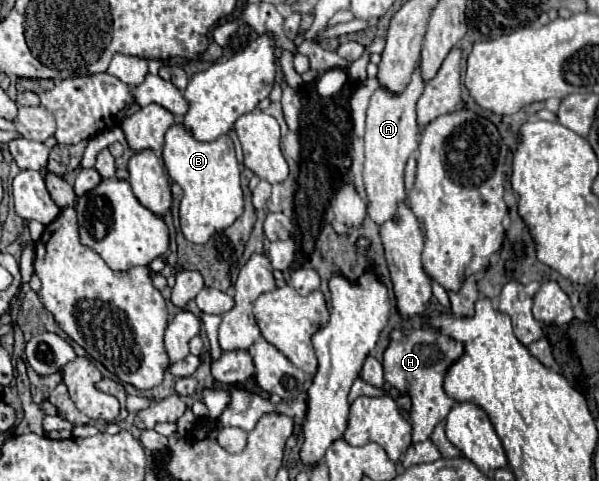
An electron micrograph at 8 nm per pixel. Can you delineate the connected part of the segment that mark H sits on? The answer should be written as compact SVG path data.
M394 329L390 333L390 343L384 349L384 379L398 389L398 393L410 397L410 423L414 427L412 431L412 443L426 441L432 433L432 429L442 421L452 405L456 403L450 399L442 385L446 377L446 369L464 353L462 343L452 341L450 337L432 331L432 329Z

